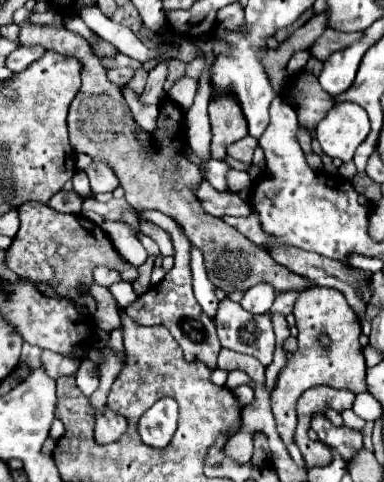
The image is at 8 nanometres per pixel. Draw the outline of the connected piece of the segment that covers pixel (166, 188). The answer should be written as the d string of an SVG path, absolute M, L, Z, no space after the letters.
M23 22L19 40L21 44L43 46L45 50L53 50L53 52L77 58L81 62L83 86L79 94L75 96L75 100L71 102L69 116L67 116L71 146L75 148L75 152L85 152L93 160L105 162L107 166L113 168L115 176L119 178L125 190L125 200L129 202L129 206L133 206L135 210L147 210L147 208L161 210L163 214L177 220L183 226L185 236L203 252L207 276L217 288L221 288L229 296L237 290L245 292L257 282L269 282L275 286L277 292L283 292L283 290L301 292L313 286L303 276L271 260L267 250L263 252L261 246L255 246L235 228L225 224L221 218L215 218L203 210L195 194L203 176L199 168L185 158L187 142L181 130L187 130L187 124L185 124L185 114L177 102L169 98L161 102L157 130L149 134L149 150L147 150L137 136L135 120L131 116L131 110L127 108L127 102L123 100L119 86L109 84L109 80L105 78L105 68L101 60L95 60L95 56L91 56L91 48L87 48L85 38L69 30L55 30L49 26L35 26L35 24Z

